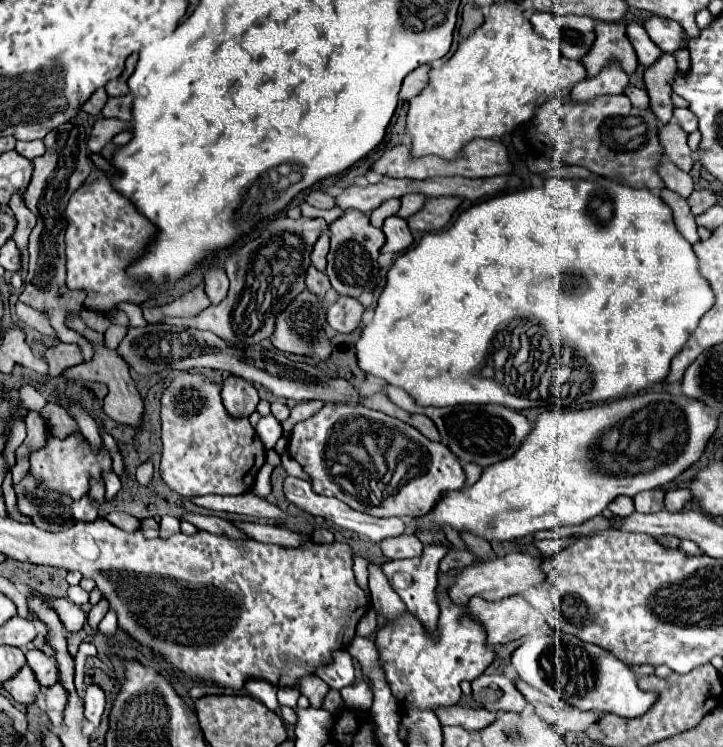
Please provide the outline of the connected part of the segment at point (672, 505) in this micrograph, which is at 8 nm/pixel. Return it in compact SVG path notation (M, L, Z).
M670 490L666 492L666 498L664 498L664 510L678 512L690 498L692 498L690 490Z

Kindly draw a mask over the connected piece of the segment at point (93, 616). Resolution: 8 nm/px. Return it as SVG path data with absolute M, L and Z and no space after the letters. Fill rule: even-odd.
M100 600L96 606L92 606L92 610L88 614L88 624L90 624L92 630L98 630L98 624L102 622L106 612L108 612L108 602L106 600Z

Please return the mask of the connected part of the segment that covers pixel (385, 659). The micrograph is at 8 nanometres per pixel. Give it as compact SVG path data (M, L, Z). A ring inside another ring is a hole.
M440 590L440 620L438 620L438 636L428 638L420 622L408 612L398 622L388 622L382 630L378 630L376 646L378 660L386 674L386 682L398 702L398 706L408 712L412 708L418 710L438 710L444 706L452 706L460 702L460 682L474 680L480 676L486 666L494 660L494 652L488 650L484 642L484 630L480 624L464 616L464 608L456 606L448 600L448 596Z

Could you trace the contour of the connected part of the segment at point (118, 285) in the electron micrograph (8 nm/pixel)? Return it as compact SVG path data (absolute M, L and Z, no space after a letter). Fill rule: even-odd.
M96 178L90 180L88 184L80 186L72 200L66 206L66 218L68 218L68 228L66 228L66 282L68 288L78 290L84 288L88 292L86 296L86 308L92 310L110 310L118 302L144 302L148 298L148 292L138 284L138 280L130 278L126 274L126 266L146 248L146 244L154 236L154 226L132 206L130 200L126 200L122 194L118 194L106 178Z

